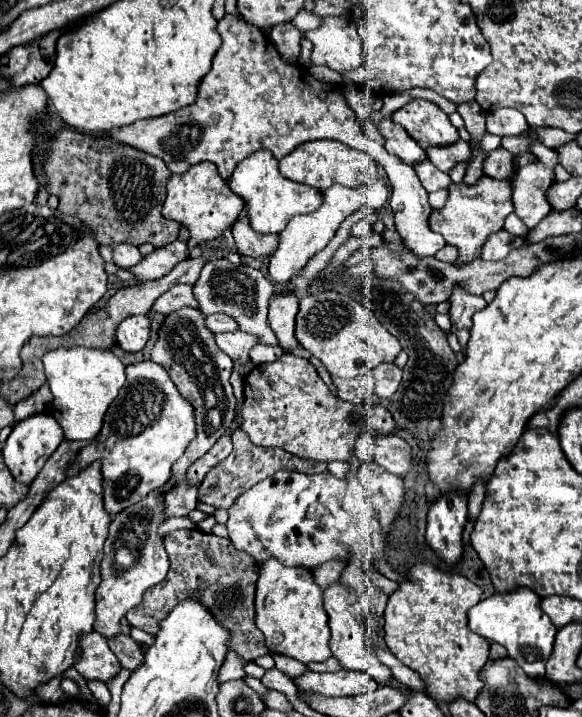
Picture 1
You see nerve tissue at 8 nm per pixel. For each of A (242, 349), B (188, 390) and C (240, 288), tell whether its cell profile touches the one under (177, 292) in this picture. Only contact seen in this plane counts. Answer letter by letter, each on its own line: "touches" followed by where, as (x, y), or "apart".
A: apart
B: touches (182, 307)
C: touches (194, 297)

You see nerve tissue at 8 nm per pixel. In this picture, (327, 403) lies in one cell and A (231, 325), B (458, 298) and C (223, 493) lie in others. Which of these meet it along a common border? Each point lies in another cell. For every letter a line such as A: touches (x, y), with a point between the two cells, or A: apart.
A: apart
B: apart
C: touches (279, 447)

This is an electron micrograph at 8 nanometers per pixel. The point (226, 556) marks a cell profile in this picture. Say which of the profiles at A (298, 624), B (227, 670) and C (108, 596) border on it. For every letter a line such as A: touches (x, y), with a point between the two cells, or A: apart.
A: touches (255, 612)
B: touches (240, 655)
C: touches (156, 583)

